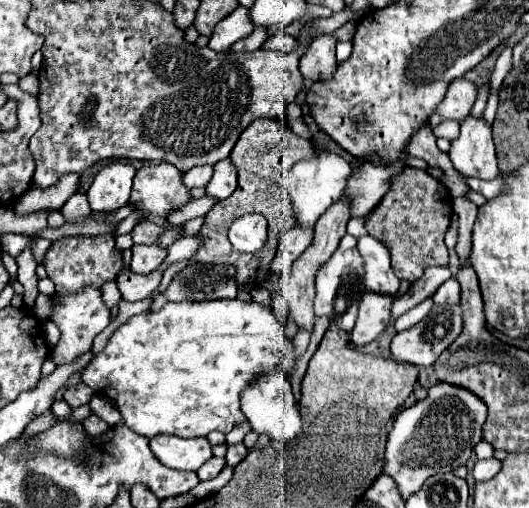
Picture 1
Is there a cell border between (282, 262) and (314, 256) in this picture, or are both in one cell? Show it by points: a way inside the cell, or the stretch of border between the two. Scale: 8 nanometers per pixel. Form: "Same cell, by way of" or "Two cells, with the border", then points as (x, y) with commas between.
Two cells, with the border (283, 277), (290, 275), (293, 263), (296, 262), (296, 260), (310, 247), (310, 244), (312, 244), (314, 239), (313, 229)

